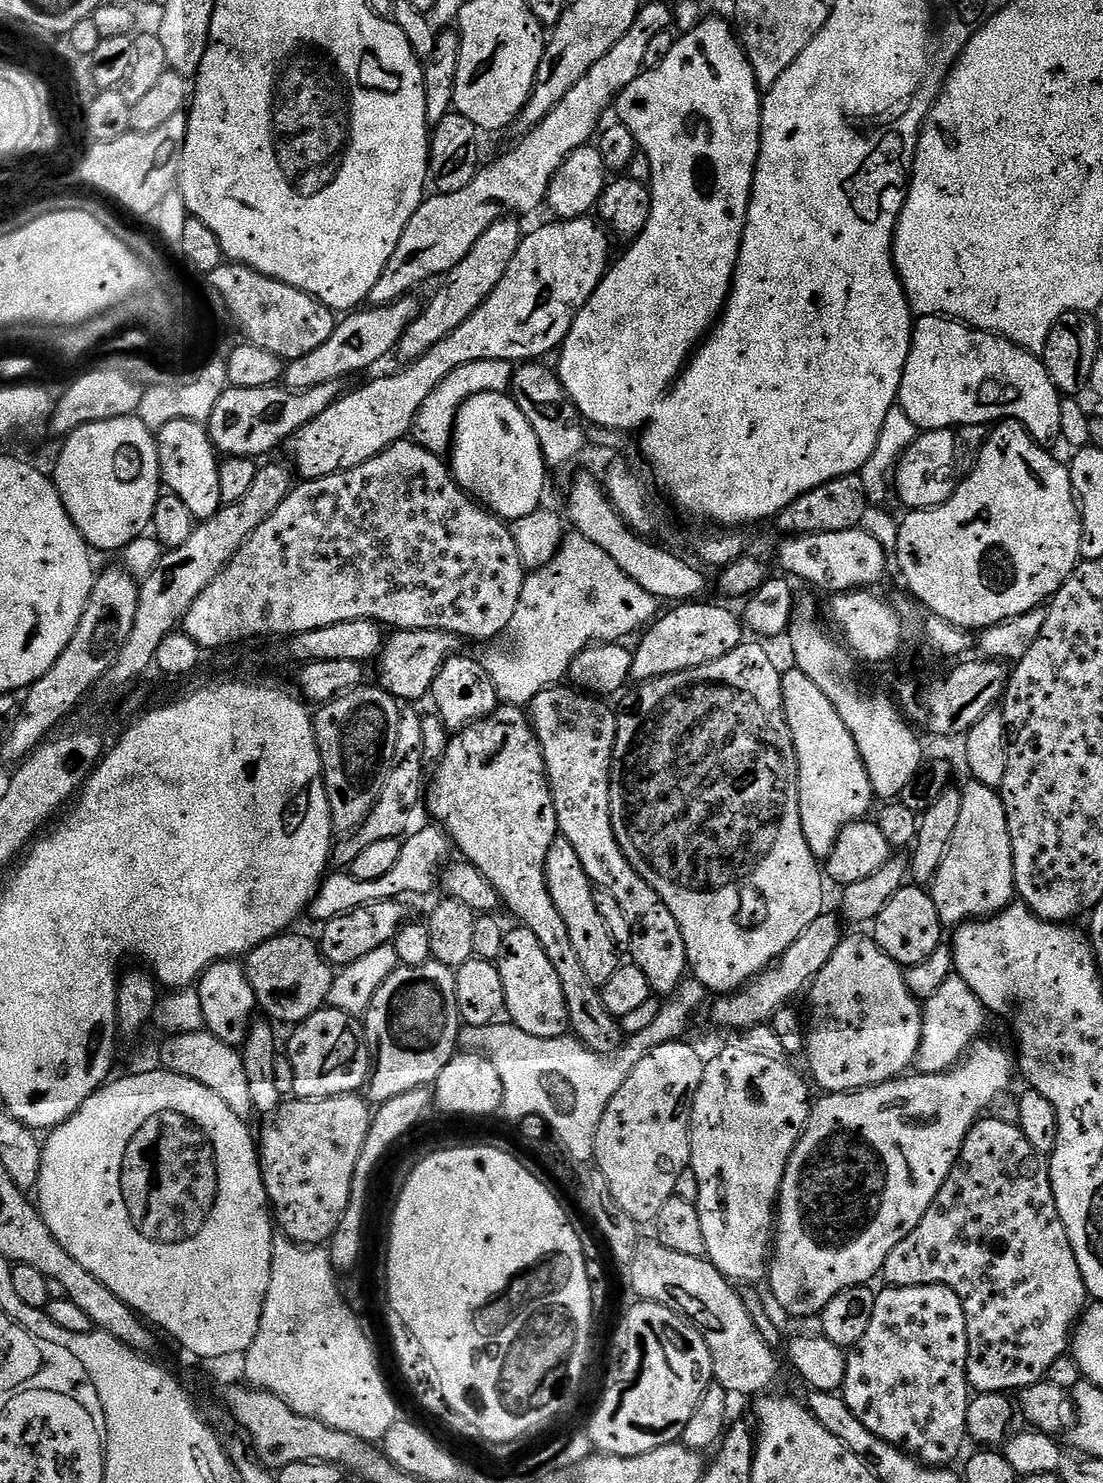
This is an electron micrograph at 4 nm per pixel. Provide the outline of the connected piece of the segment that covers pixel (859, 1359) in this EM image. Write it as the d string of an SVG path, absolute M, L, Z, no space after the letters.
M941 1284L909 1288L881 1287L876 1292L870 1327L854 1347L847 1349L842 1395L850 1414L888 1444L929 1466L948 1466L968 1436L970 1389L966 1374L968 1335L966 1314L954 1290Z

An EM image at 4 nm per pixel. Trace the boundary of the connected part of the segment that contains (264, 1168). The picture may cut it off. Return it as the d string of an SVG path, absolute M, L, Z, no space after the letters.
M360 1094L325 1100L292 1098L281 1103L275 1116L265 1123L268 1125L258 1132L260 1173L266 1186L270 1211L275 1227L289 1240L303 1246L324 1246L329 1243L350 1202L351 1178L367 1131L371 1128L373 1113L368 1101Z

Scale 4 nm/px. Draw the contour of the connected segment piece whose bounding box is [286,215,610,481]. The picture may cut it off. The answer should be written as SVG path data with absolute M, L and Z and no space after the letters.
M591 215L579 216L573 220L556 218L551 221L553 224L544 224L541 228L534 229L529 236L527 233L521 239L514 258L510 258L510 266L506 274L502 274L502 282L494 286L486 302L482 302L482 306L478 306L478 310L474 310L474 314L470 314L470 318L466 318L466 322L462 322L458 330L434 345L422 358L404 366L401 372L396 372L393 376L380 376L353 392L345 391L339 400L322 410L322 414L318 414L314 422L306 422L306 426L302 426L302 430L295 432L286 442L295 475L305 481L326 478L335 472L345 472L354 466L362 466L362 462L374 458L391 444L405 439L410 433L415 415L422 408L422 402L425 402L447 375L460 366L483 360L536 362L544 358L540 356L548 356L551 352L553 355L570 334L574 318L584 309L610 267L609 233L604 233L599 228L601 225L592 219Z

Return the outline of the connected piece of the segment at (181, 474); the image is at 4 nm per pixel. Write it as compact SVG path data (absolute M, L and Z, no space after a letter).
M178 418L155 434L160 467L160 483L171 495L182 498L196 521L209 520L222 507L222 490L218 483L220 460L207 427L199 420Z

